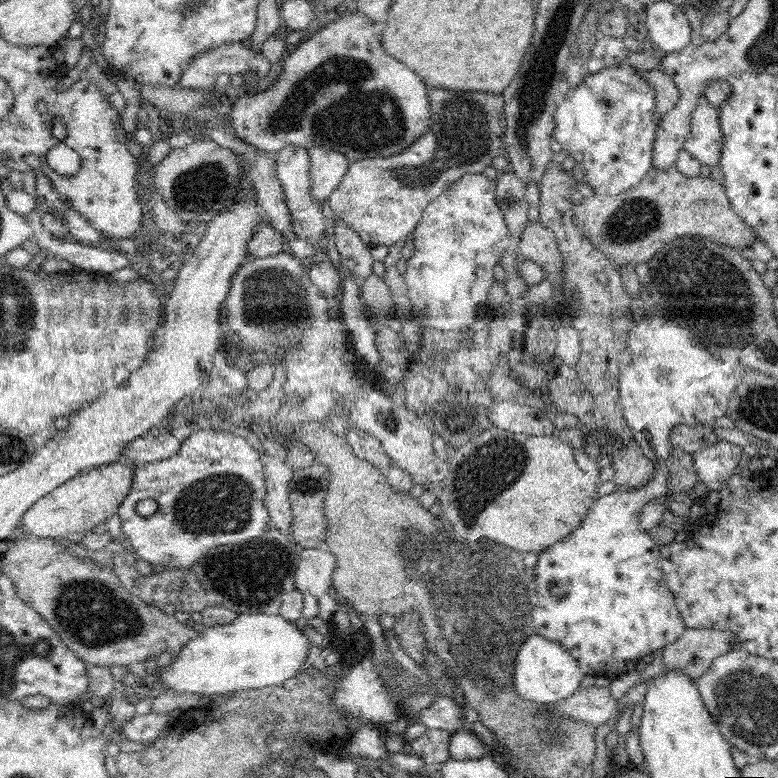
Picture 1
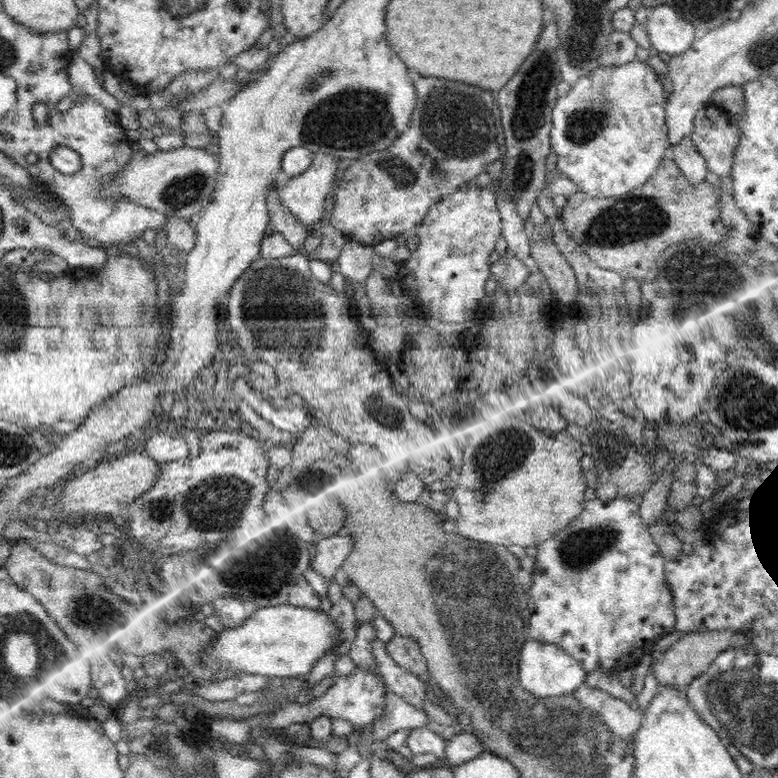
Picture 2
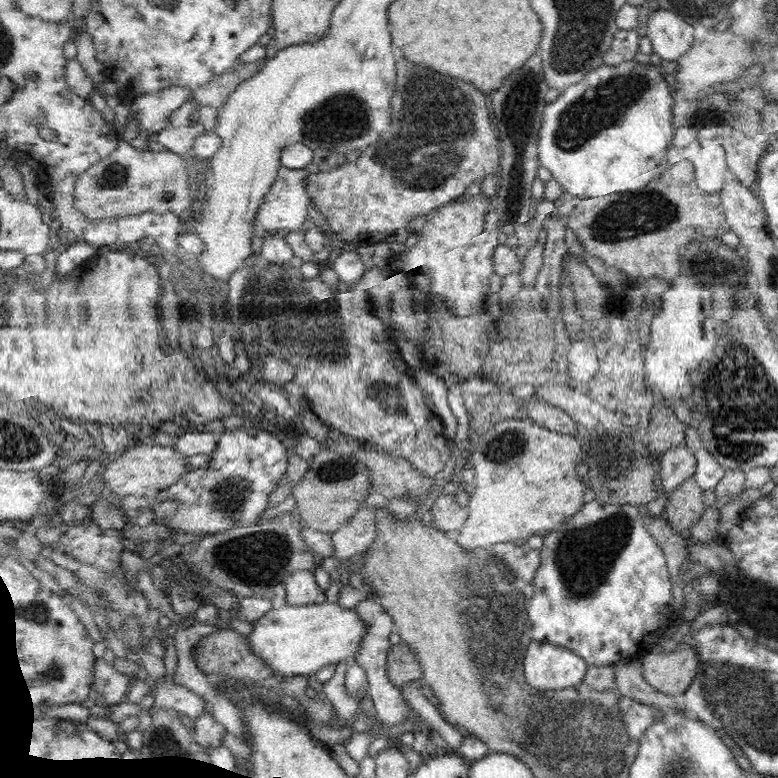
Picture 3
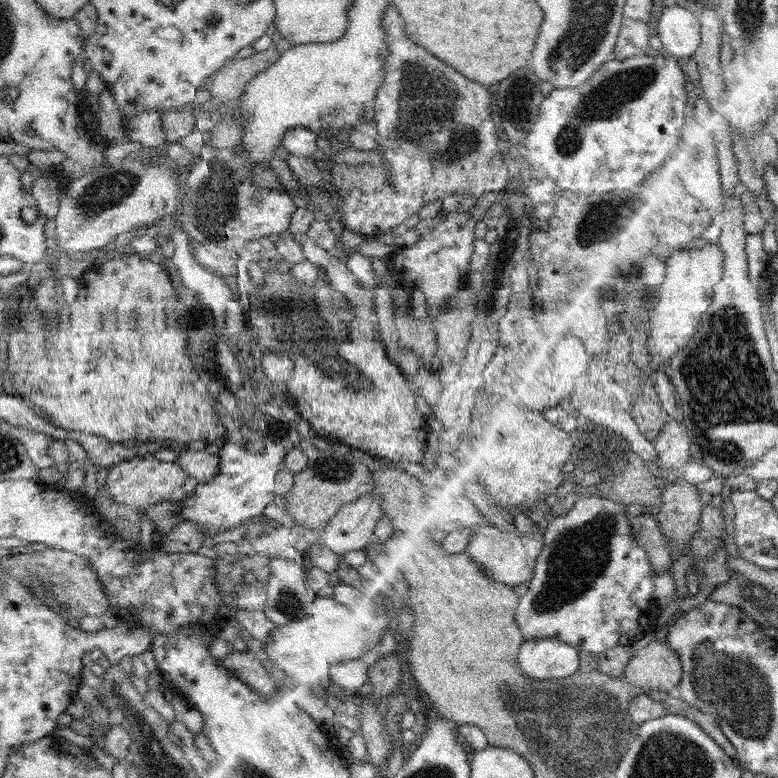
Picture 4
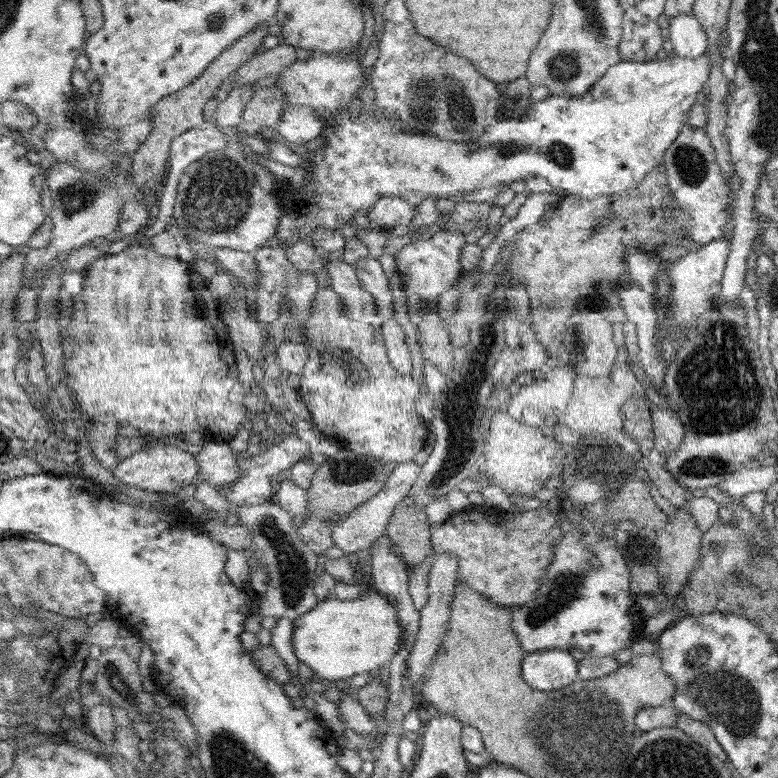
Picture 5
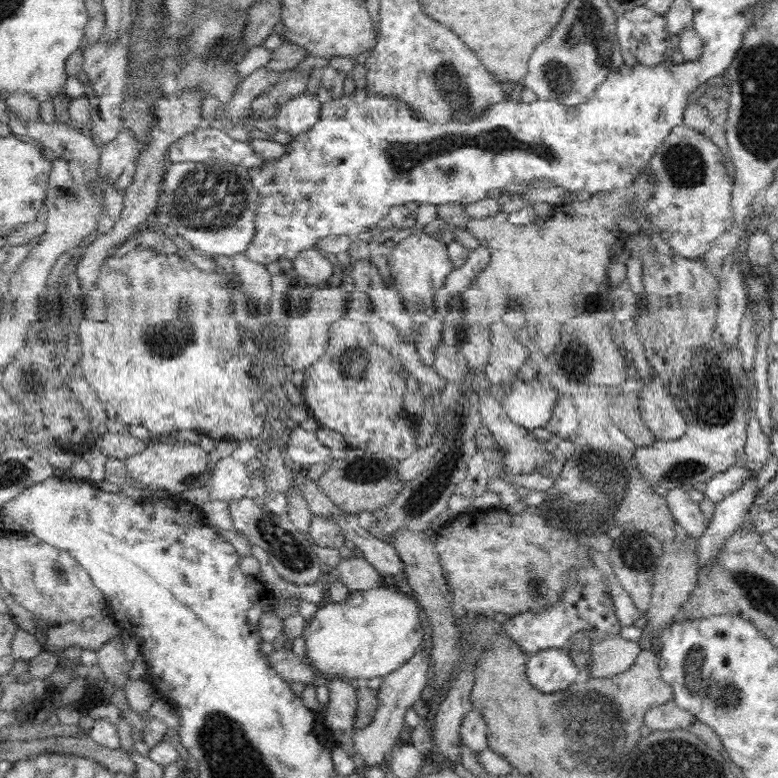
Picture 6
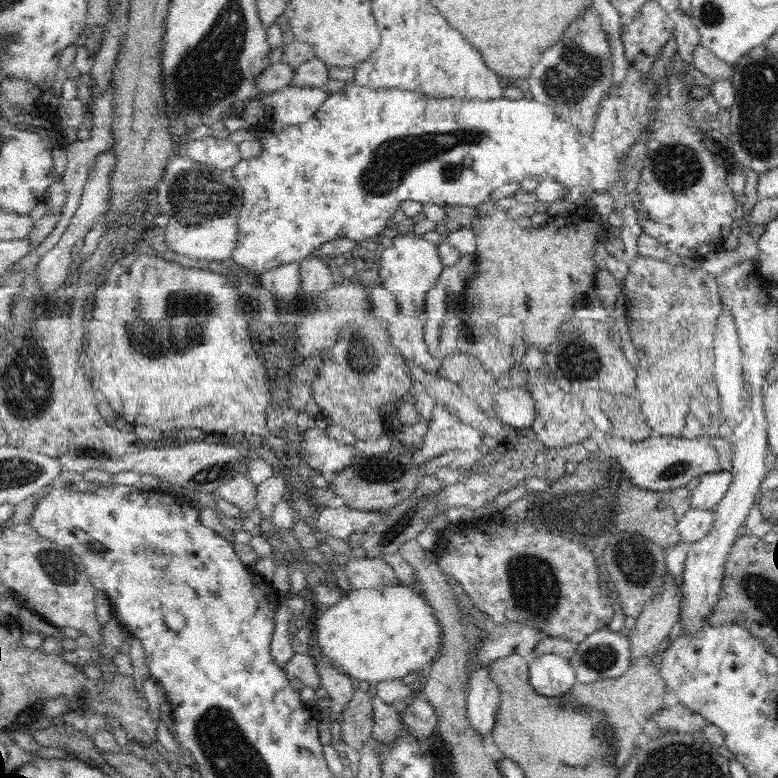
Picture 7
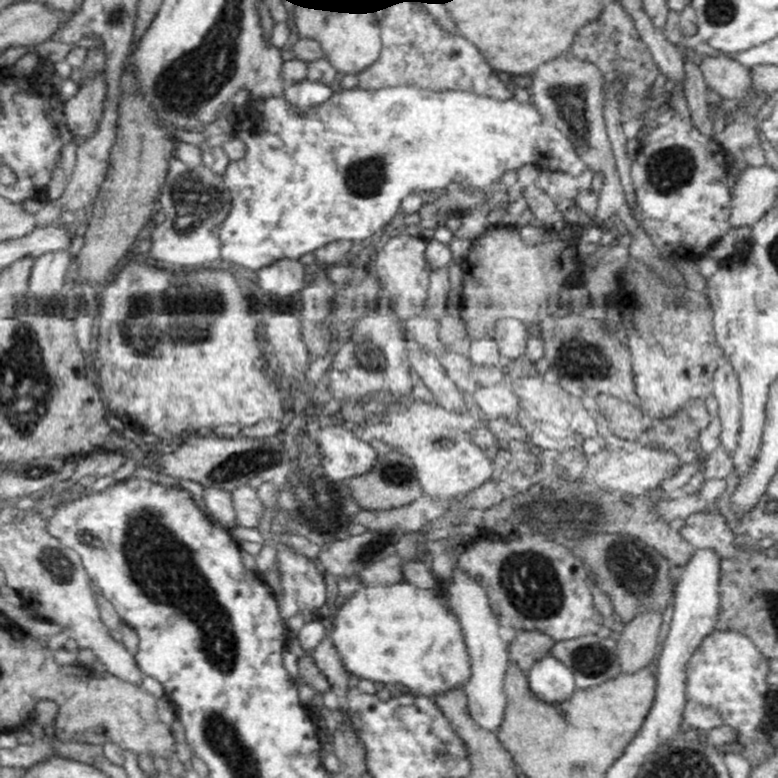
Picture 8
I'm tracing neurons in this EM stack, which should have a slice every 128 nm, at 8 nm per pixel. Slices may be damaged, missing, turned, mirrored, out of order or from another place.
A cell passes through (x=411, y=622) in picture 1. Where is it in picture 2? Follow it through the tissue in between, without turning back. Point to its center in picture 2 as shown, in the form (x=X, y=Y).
(x=407, y=650)

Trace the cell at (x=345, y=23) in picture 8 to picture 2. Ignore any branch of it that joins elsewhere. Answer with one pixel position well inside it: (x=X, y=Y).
(x=304, y=7)

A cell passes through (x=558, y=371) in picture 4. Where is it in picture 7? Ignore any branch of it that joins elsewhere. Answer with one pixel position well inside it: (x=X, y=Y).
(x=517, y=406)

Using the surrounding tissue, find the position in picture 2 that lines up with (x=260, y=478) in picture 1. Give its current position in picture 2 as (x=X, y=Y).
(x=260, y=477)

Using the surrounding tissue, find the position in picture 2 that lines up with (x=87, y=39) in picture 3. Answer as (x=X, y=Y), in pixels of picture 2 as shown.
(x=91, y=39)

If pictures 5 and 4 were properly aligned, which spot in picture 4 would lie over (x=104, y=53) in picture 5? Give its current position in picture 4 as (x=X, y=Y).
(x=102, y=63)

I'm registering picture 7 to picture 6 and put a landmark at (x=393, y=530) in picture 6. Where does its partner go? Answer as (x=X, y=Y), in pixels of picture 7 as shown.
(x=393, y=530)

